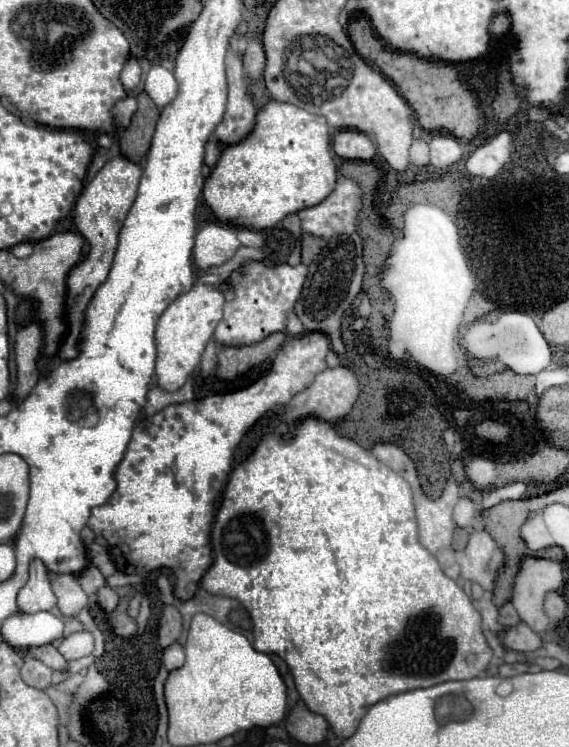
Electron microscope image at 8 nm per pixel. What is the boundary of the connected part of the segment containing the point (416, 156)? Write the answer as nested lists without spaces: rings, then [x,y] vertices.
[[[423,139],[413,141],[409,155],[411,155],[411,163],[417,165],[417,167],[429,165],[429,147],[427,147],[427,143]]]

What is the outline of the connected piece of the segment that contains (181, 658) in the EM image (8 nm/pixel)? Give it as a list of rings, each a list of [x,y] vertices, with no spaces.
[[[173,643],[163,651],[163,665],[167,671],[175,671],[185,663],[185,651],[179,643]]]

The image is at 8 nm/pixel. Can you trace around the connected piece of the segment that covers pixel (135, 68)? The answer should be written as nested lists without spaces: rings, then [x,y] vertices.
[[[131,57],[131,59],[125,63],[123,71],[121,71],[121,83],[123,83],[125,91],[131,93],[131,91],[139,85],[139,81],[141,81],[141,67],[139,67],[137,59]]]

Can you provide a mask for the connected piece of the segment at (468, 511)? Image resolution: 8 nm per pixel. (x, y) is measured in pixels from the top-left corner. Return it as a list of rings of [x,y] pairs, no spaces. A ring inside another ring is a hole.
[[[461,499],[457,505],[455,505],[455,511],[453,511],[453,521],[457,527],[461,529],[467,529],[471,527],[473,523],[473,517],[475,517],[475,507],[469,499]]]

